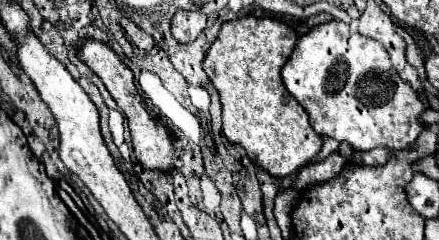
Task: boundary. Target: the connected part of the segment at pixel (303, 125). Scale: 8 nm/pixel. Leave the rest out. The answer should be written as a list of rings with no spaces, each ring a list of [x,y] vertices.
[[[245,16],[223,24],[203,60],[203,68],[221,96],[223,134],[243,146],[251,162],[275,178],[297,172],[321,150],[321,136],[311,128],[305,108],[293,96],[281,94],[279,72],[297,40],[295,30],[275,18]]]

